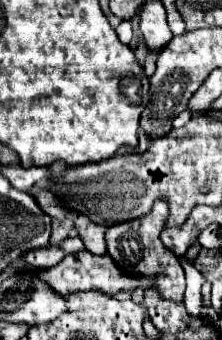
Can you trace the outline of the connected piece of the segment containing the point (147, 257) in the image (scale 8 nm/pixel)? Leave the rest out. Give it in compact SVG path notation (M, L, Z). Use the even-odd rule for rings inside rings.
M155 201L151 213L147 213L141 219L129 221L129 223L119 223L107 229L105 241L107 241L107 253L119 263L123 271L131 271L131 275L147 275L151 283L155 283L155 291L163 295L163 299L179 299L183 301L183 291L185 291L185 275L179 259L161 243L159 235L165 229L165 221L169 217L167 203L165 201ZM119 255L137 255L133 265L123 263L123 259L117 259Z

